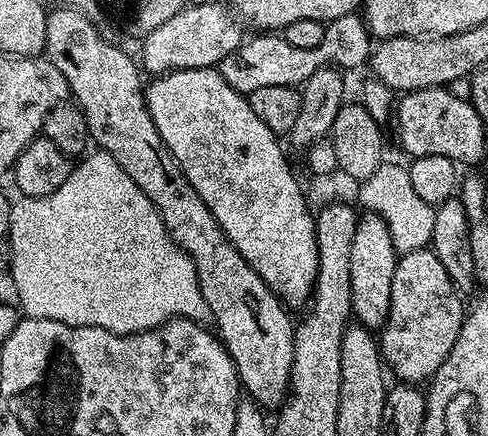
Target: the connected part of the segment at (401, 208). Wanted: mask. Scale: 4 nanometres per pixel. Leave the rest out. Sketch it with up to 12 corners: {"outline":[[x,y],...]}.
{"outline":[[382,162],[358,202],[400,254],[430,244],[436,208],[406,166]]}

